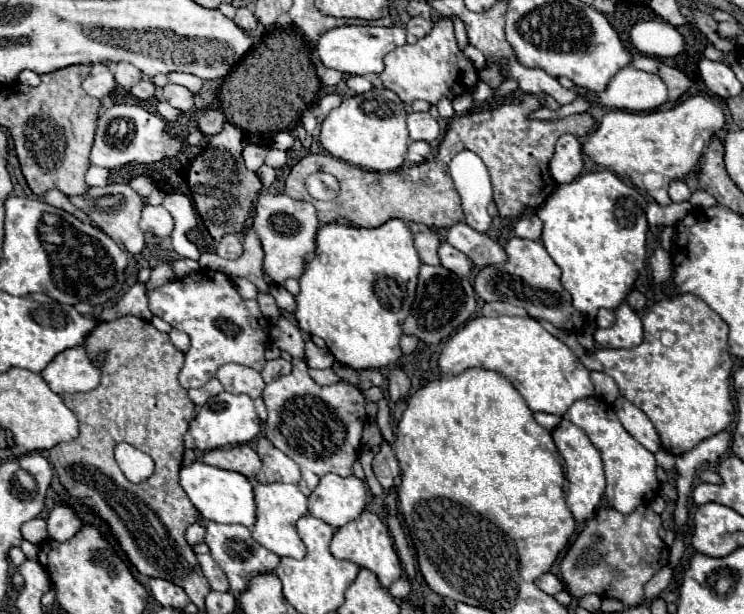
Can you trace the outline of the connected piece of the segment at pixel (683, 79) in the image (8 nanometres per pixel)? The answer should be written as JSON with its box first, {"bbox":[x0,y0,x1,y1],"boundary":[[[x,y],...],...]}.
{"bbox":[658,65,690,101],"boundary":[[[660,65],[660,69],[658,69],[658,75],[660,75],[660,79],[666,83],[666,87],[668,87],[668,93],[670,93],[670,101],[676,101],[680,95],[684,95],[686,93],[686,89],[690,87],[690,79],[682,73],[682,71],[678,71],[678,69],[674,69],[674,67],[668,67],[668,65]]]}

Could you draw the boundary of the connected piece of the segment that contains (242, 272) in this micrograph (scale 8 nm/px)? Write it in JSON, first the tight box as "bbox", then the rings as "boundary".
{"bbox":[200,227,268,287],"boundary":[[[254,227],[246,229],[244,237],[244,253],[236,261],[220,259],[216,253],[204,253],[200,255],[200,267],[202,269],[214,269],[224,275],[234,275],[234,277],[246,277],[252,281],[256,287],[268,287],[266,275],[262,269],[262,259],[264,259],[264,249],[260,243],[260,237],[256,235]]]}

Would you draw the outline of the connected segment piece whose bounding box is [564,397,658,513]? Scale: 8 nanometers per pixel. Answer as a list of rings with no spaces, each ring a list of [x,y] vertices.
[[[588,397],[582,401],[576,401],[564,415],[564,419],[572,421],[580,429],[586,431],[590,441],[600,449],[604,471],[606,471],[606,499],[610,505],[620,513],[632,513],[638,505],[650,503],[658,495],[658,479],[656,479],[656,461],[654,453],[650,453],[646,447],[642,447],[620,423],[614,409],[596,399]]]

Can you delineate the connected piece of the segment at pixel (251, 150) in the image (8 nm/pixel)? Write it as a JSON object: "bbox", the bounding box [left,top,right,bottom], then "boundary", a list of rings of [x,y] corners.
{"bbox":[244,145,266,171],"boundary":[[[246,145],[244,147],[244,161],[250,171],[258,171],[260,165],[264,163],[264,157],[266,157],[264,147],[260,147],[260,145]]]}

